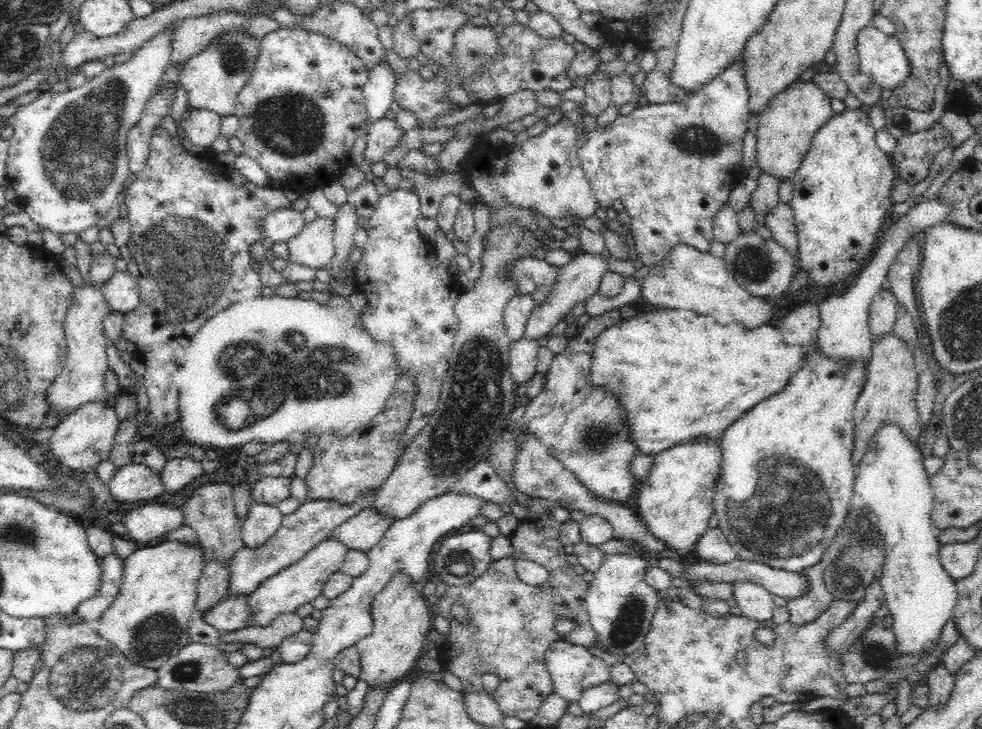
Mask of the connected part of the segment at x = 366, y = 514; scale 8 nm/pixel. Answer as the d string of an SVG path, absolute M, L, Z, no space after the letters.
M366 509L338 526L330 537L344 543L349 550L360 550L367 554L384 538L392 523L373 509Z

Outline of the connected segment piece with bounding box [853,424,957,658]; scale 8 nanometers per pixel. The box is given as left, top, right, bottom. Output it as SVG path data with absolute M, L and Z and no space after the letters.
M888 424L876 433L868 445L867 452L856 466L857 474L853 484L853 494L862 498L862 502L871 511L870 514L877 519L879 537L883 540L885 560L881 567L879 584L885 595L885 605L894 618L893 634L900 657L906 654L923 658L922 654L927 652L927 646L940 636L942 626L953 614L957 602L955 582L939 562L940 545L933 534L933 492L923 460L917 442L901 436L900 428L893 428L892 424Z

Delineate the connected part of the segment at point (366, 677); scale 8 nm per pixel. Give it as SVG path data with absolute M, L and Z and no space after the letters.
M396 573L388 582L388 585L372 600L372 632L355 644L361 659L361 675L359 678L367 682L369 686L383 682L390 688L396 681L402 681L402 678L414 668L414 664L417 664L425 653L428 646L426 636L432 629L434 615L428 611L427 600L415 589L415 583L417 582L410 581L410 578L406 577L404 573Z

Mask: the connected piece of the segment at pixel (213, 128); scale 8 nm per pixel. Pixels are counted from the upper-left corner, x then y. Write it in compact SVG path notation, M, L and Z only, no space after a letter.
M191 109L182 124L185 138L196 146L210 146L220 134L221 117L210 110Z

